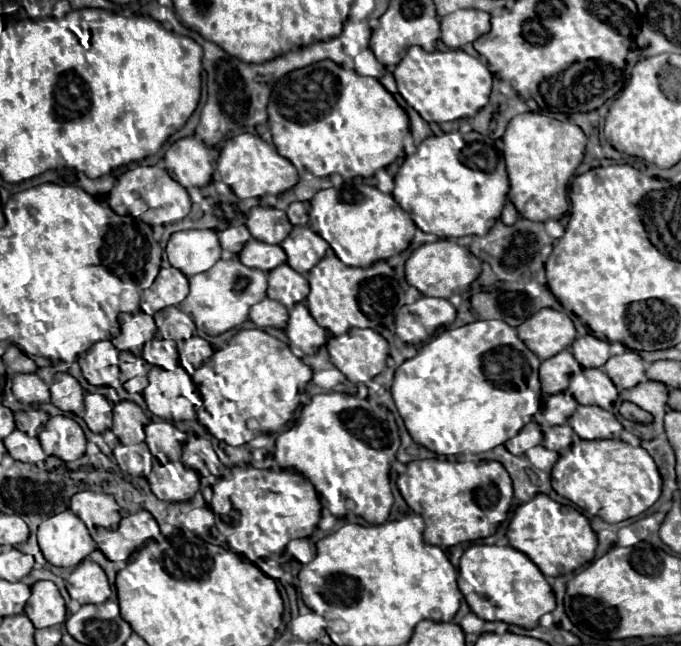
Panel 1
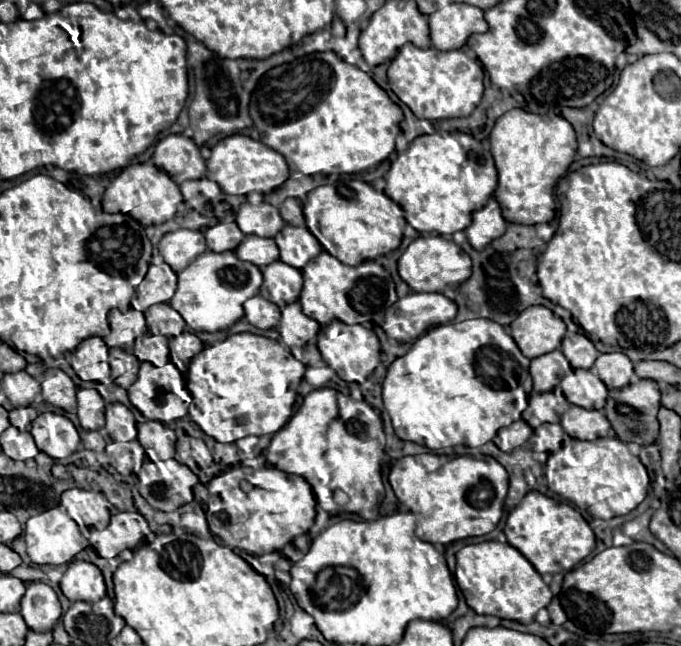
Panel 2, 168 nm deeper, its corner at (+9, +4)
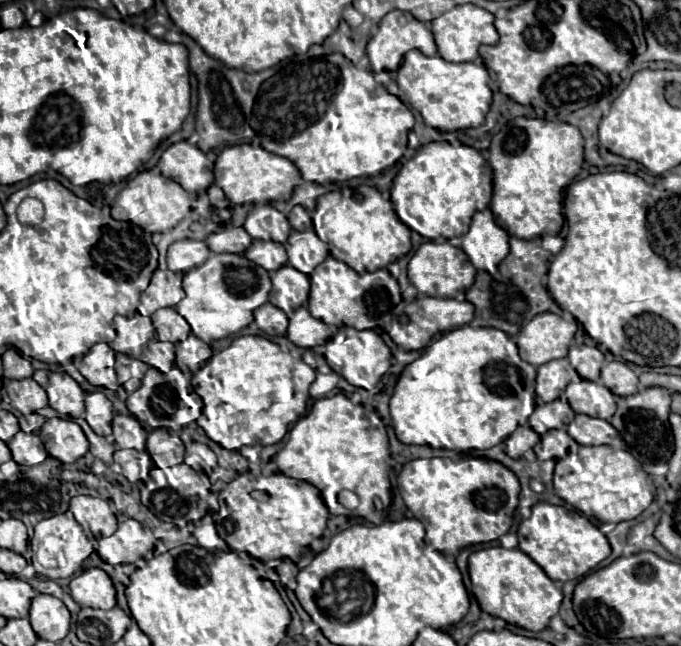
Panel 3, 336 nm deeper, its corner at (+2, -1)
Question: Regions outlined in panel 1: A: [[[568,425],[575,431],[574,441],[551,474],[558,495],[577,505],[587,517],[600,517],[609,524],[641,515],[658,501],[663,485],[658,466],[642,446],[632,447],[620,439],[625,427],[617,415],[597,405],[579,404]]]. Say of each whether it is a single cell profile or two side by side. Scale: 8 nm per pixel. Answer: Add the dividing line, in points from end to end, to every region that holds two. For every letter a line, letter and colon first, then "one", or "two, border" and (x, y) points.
A: two, border (576, 435), (585, 439), (619, 439)

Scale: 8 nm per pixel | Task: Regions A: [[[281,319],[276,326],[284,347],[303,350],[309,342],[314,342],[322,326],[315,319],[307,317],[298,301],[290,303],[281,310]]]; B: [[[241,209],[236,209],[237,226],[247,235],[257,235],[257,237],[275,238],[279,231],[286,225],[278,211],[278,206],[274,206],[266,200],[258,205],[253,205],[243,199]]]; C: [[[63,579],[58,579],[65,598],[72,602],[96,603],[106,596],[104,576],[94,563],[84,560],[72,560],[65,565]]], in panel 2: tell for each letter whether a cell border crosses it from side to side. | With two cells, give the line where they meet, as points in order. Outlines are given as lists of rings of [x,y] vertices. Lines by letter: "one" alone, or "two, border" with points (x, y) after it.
A: one
B: one
C: one

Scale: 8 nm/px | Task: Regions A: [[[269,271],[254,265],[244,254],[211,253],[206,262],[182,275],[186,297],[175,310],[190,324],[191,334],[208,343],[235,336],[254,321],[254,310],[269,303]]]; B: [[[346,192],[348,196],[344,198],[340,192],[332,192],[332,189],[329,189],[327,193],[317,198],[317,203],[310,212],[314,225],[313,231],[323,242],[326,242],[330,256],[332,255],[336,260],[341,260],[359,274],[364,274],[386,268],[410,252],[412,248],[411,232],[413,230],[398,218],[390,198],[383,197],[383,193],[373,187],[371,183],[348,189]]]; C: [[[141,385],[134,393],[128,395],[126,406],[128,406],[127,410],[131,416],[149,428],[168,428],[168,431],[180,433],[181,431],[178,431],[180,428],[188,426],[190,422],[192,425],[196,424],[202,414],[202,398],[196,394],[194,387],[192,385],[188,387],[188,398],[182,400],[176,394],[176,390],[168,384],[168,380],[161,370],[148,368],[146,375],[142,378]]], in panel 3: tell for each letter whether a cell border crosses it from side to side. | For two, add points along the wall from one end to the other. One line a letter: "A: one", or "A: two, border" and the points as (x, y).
A: one
B: one
C: one

